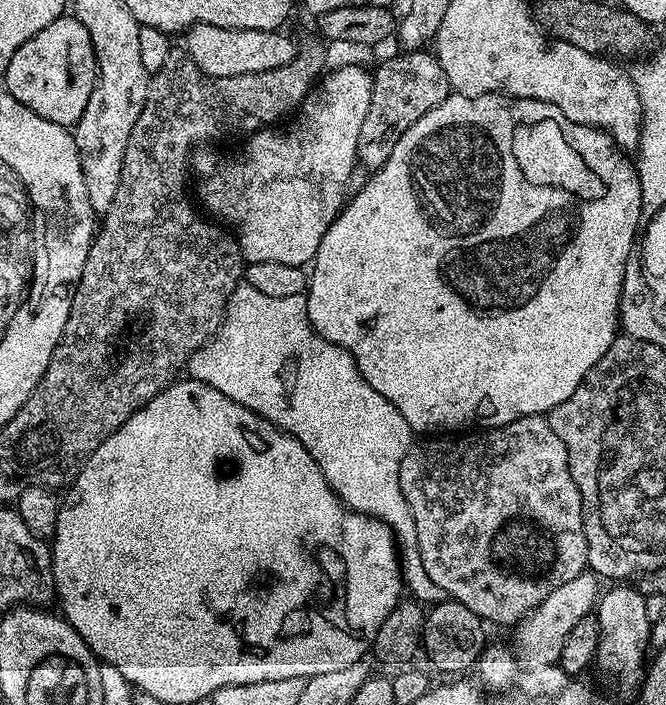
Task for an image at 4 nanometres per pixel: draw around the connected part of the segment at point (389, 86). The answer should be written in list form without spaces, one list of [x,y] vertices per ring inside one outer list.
[[[404,50],[399,54],[401,56],[382,61],[372,72],[370,110],[366,110],[356,147],[357,161],[369,170],[381,168],[390,154],[394,154],[398,138],[402,138],[422,114],[430,114],[434,106],[450,95],[446,70],[442,70],[436,55],[428,50]]]

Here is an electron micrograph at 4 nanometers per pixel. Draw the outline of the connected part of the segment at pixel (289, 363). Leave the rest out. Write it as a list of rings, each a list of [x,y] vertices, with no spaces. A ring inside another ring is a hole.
[[[247,282],[237,284],[224,311],[224,320],[220,329],[208,343],[203,344],[190,357],[186,372],[191,379],[206,382],[214,390],[222,390],[226,398],[234,398],[238,406],[246,406],[254,414],[266,418],[274,427],[288,432],[318,462],[326,482],[336,491],[336,496],[349,510],[360,512],[364,516],[373,516],[381,520],[392,531],[398,545],[402,584],[408,588],[421,605],[441,604],[444,599],[442,586],[430,582],[426,566],[422,566],[422,554],[418,550],[418,530],[414,530],[414,514],[402,498],[400,485],[400,467],[402,458],[406,458],[414,443],[412,427],[398,414],[398,410],[378,390],[374,390],[362,378],[354,358],[344,348],[324,340],[314,330],[314,326],[304,318],[308,315],[308,297],[302,300],[286,298],[266,298],[266,294],[254,290]]]

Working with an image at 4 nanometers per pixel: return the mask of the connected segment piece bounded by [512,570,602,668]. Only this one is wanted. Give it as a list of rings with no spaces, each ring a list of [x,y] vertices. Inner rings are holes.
[[[586,570],[574,582],[566,582],[558,586],[546,599],[540,603],[533,612],[528,613],[519,624],[515,625],[512,640],[516,643],[514,655],[521,665],[529,668],[538,666],[550,666],[560,663],[562,646],[566,646],[566,634],[582,622],[582,618],[593,615],[601,595],[601,581],[595,572]]]

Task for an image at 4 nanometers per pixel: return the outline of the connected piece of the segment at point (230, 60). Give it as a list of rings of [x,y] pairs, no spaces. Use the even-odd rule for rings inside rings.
[[[195,24],[183,33],[183,51],[202,70],[205,76],[234,78],[238,74],[262,74],[262,70],[278,70],[296,56],[295,44],[284,30],[238,30],[237,28],[214,27],[209,24]]]

